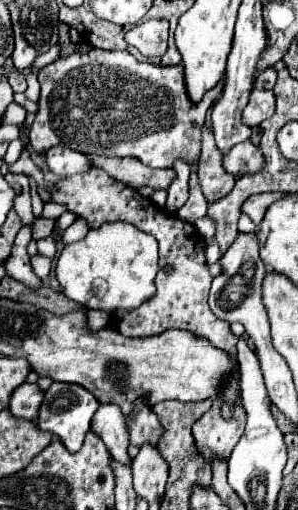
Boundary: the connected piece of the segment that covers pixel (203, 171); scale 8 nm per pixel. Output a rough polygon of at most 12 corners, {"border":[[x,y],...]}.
{"border":[[202,130],[198,180],[208,204],[226,196],[236,178],[222,168],[212,130]]}

